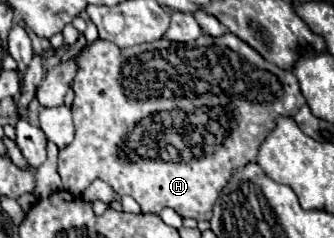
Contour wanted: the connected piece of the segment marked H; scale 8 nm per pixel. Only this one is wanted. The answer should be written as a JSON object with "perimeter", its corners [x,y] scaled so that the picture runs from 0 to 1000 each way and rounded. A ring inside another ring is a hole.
{"perimeter":[[[671,139],[659,155],[635,155],[635,147],[599,147],[581,181],[521,181],[503,164],[473,164],[461,181],[425,181],[425,189],[401,189],[389,206],[359,214],[341,181],[329,172],[305,172],[287,164],[269,189],[257,189],[234,231],[228,231],[228,324],[222,324],[222,433],[216,433],[216,483],[222,483],[222,534],[228,534],[228,567],[222,592],[186,626],[174,626],[174,735],[186,744],[192,794],[210,803],[216,819],[246,819],[246,803],[257,786],[269,786],[269,769],[281,752],[305,752],[317,761],[353,819],[389,819],[401,828],[419,870],[425,895],[473,895],[491,870],[521,878],[539,912],[575,912],[587,929],[599,920],[629,920],[635,903],[635,861],[653,836],[653,803],[665,803],[665,786],[677,777],[677,752],[689,752],[689,735],[713,710],[731,702],[743,676],[766,676],[772,660],[772,626],[790,601],[790,584],[820,550],[832,492],[880,492],[892,475],[892,458],[916,433],[892,332],[874,298],[850,298],[814,265],[802,265],[796,248],[784,248],[749,189],[737,189],[725,164],[713,164],[695,139]],[[850,416],[868,416],[868,458],[850,450]]]}

